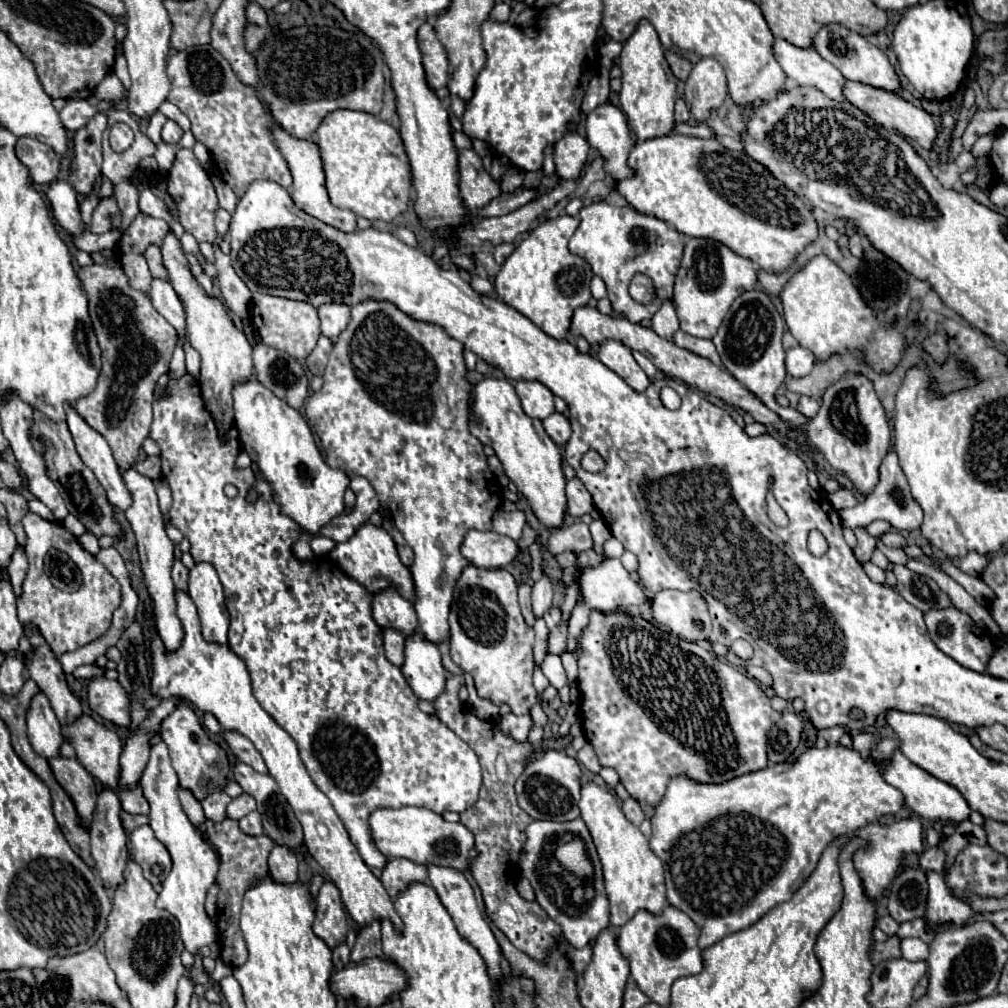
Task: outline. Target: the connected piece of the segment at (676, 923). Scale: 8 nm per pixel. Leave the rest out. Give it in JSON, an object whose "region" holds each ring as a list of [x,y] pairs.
{"region":[[[665,905],[661,913],[653,915],[645,909],[637,911],[623,927],[619,927],[619,949],[629,959],[631,977],[637,981],[639,989],[655,1003],[667,1007],[671,997],[671,985],[679,977],[697,975],[703,969],[703,949],[697,947],[701,929],[689,915],[677,911],[673,905]]]}

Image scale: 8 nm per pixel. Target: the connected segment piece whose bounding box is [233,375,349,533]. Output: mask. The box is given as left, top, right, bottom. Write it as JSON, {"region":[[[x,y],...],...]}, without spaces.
{"region":[[[253,375],[233,387],[233,413],[243,449],[267,477],[285,515],[295,519],[301,529],[317,533],[329,519],[343,513],[343,493],[349,487],[349,477],[345,471],[333,469],[323,461],[313,433],[297,409],[277,399]]]}

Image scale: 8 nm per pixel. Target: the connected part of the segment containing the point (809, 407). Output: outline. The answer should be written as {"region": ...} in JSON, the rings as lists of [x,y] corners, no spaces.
{"region":[[[801,397],[799,399],[799,407],[797,407],[803,415],[807,415],[807,417],[815,417],[817,415],[817,411],[819,411],[819,401],[817,399],[813,399],[813,397]]]}

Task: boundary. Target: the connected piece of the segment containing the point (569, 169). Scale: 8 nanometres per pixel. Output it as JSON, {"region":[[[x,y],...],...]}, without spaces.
{"region":[[[571,131],[563,135],[555,143],[555,167],[557,175],[561,179],[575,179],[581,175],[583,165],[587,163],[587,157],[591,153],[591,147],[583,135],[577,131]]]}

